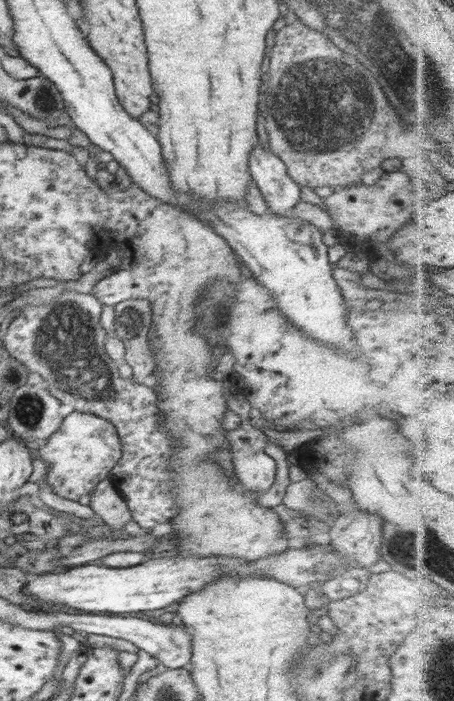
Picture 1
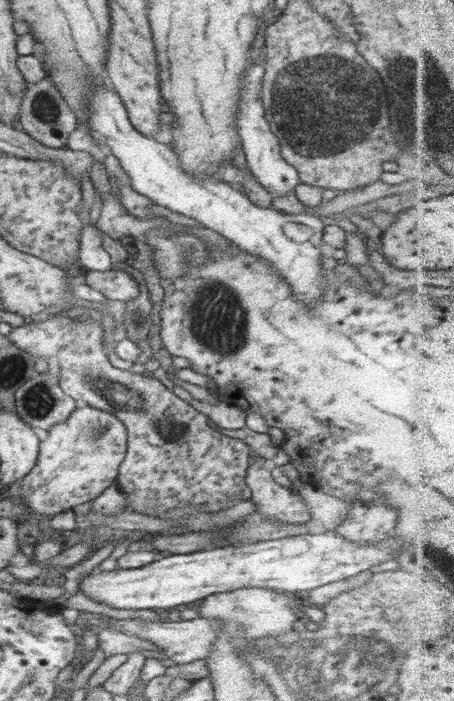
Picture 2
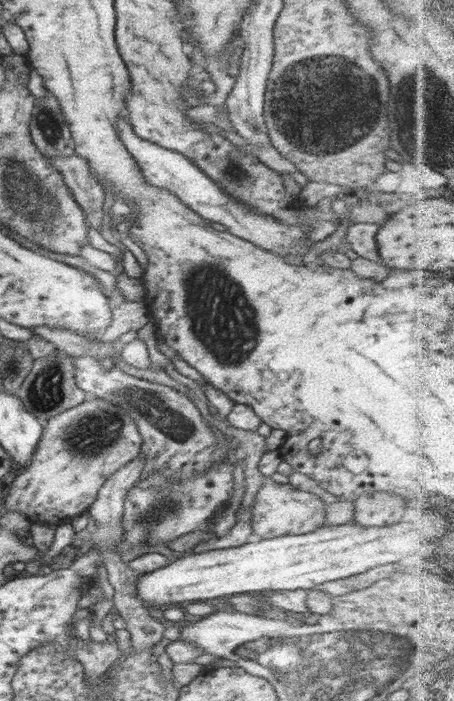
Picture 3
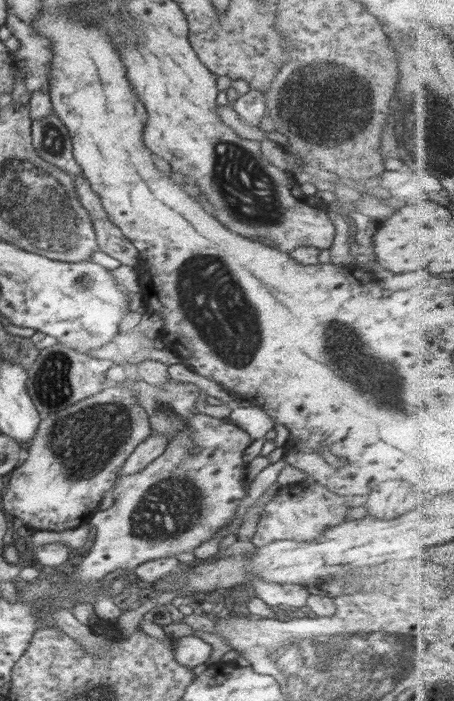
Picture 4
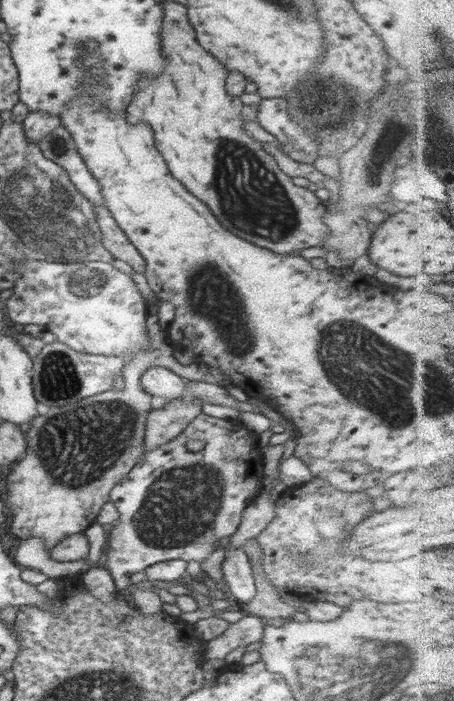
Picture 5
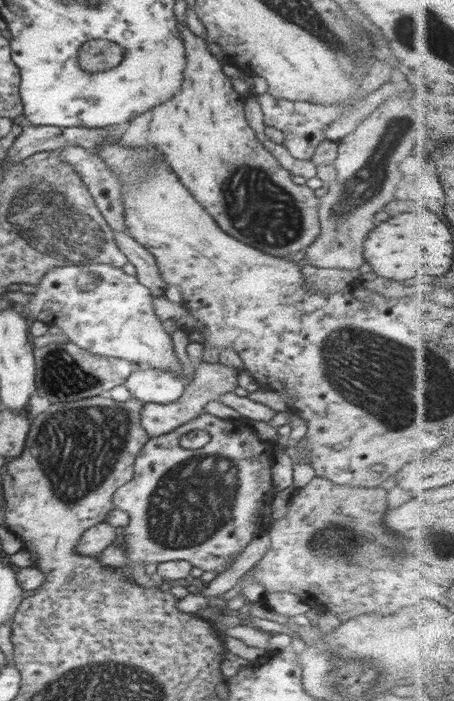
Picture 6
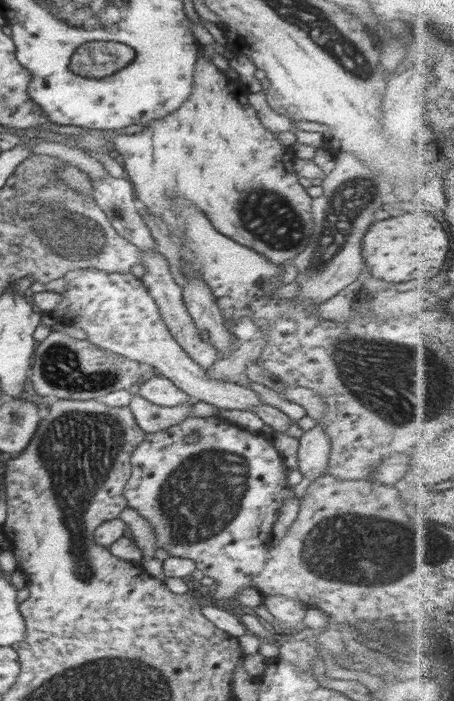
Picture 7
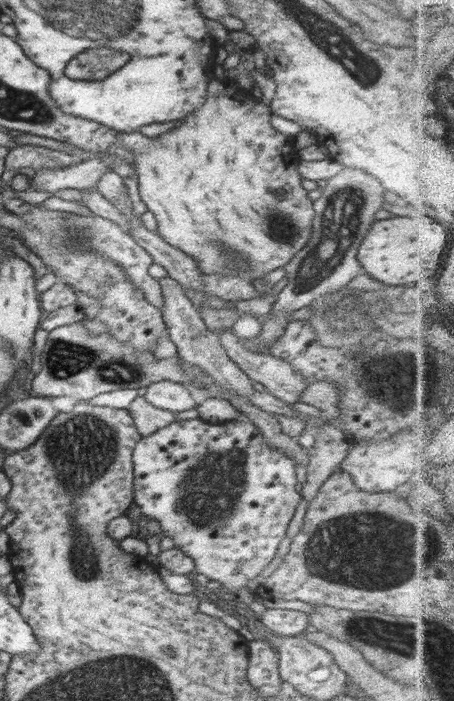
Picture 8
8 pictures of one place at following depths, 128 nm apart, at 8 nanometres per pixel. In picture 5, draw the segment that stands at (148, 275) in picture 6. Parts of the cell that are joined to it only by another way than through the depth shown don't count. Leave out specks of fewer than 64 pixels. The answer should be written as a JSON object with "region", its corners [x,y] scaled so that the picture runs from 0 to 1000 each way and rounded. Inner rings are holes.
{"region":[[[207,292],[214,305],[214,320],[225,337],[225,348],[256,369],[273,371],[291,379],[295,388],[317,389],[322,369],[260,324],[244,302],[229,295]]]}

